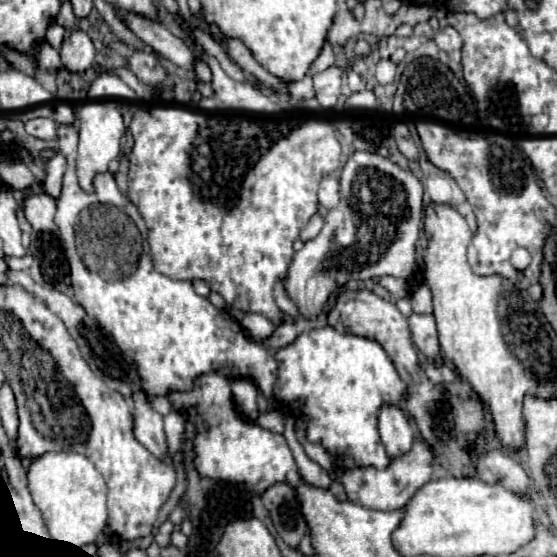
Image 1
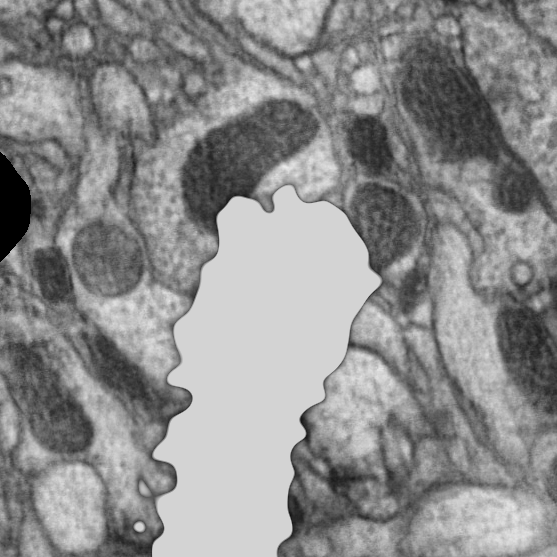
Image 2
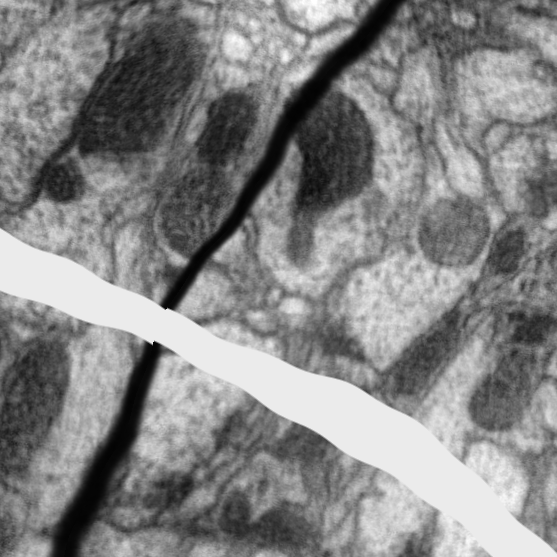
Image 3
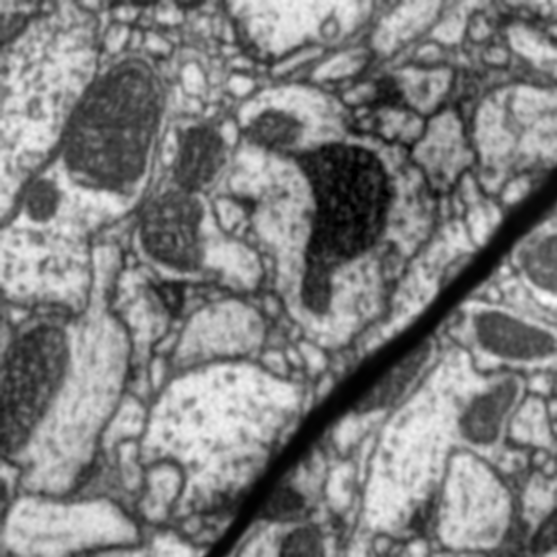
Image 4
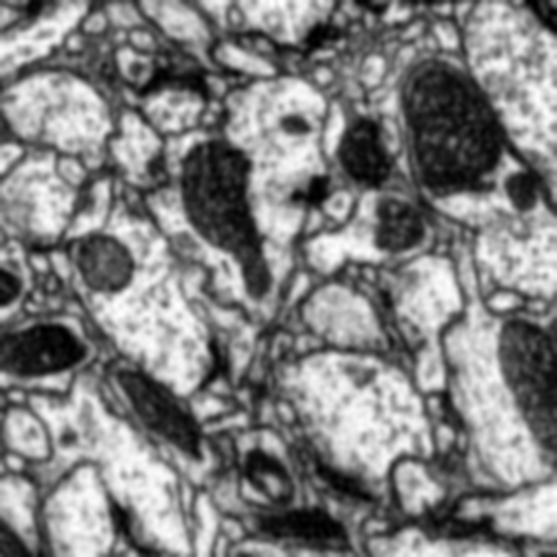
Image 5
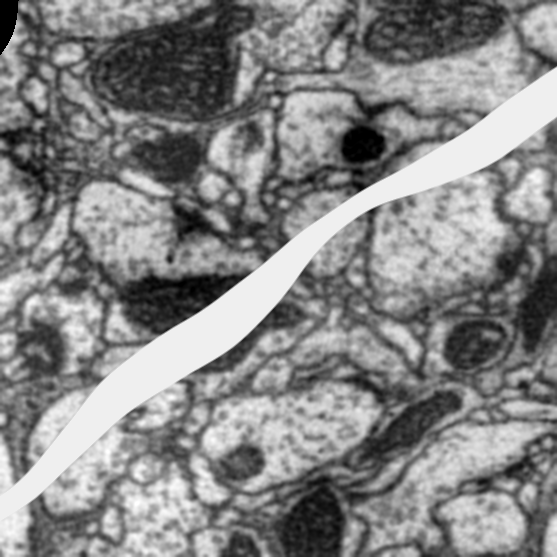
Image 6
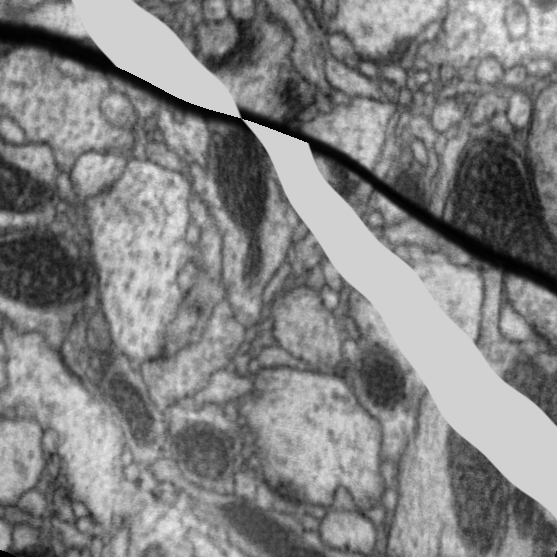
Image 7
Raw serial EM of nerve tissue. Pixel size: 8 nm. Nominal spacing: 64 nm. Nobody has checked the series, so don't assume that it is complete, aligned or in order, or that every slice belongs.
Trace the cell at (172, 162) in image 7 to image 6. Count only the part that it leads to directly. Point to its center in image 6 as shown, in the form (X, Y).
(197, 417)

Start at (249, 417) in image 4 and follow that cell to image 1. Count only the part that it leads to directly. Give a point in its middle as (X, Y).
(343, 380)

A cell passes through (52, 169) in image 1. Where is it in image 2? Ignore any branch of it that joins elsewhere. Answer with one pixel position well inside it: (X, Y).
(67, 180)

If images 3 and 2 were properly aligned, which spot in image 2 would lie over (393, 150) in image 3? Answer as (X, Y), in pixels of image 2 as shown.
(161, 185)

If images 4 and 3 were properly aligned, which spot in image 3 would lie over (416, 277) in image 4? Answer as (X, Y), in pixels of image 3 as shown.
(401, 224)

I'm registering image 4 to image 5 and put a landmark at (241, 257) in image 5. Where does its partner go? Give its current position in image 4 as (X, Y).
(328, 270)

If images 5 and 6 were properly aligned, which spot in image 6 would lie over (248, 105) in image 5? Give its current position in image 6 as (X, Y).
(90, 256)

